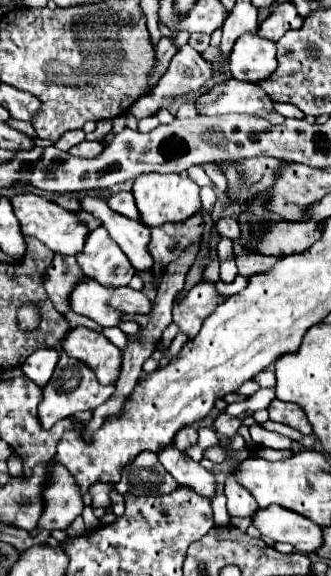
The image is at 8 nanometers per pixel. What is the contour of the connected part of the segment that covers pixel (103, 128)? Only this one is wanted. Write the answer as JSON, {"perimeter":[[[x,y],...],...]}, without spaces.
{"perimeter":[[[112,120],[98,121],[96,129],[89,134],[86,134],[85,139],[88,141],[96,141],[99,137],[108,134],[112,129]]]}

